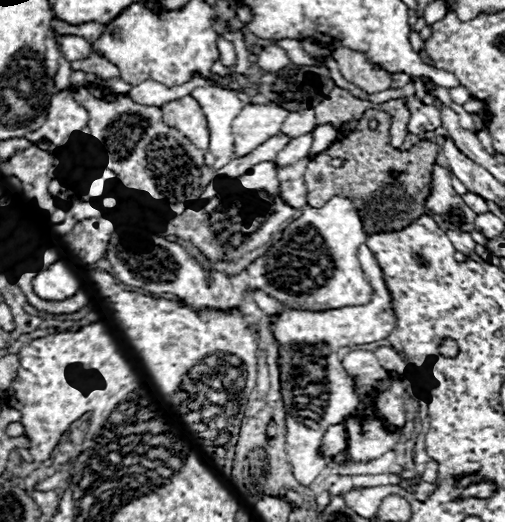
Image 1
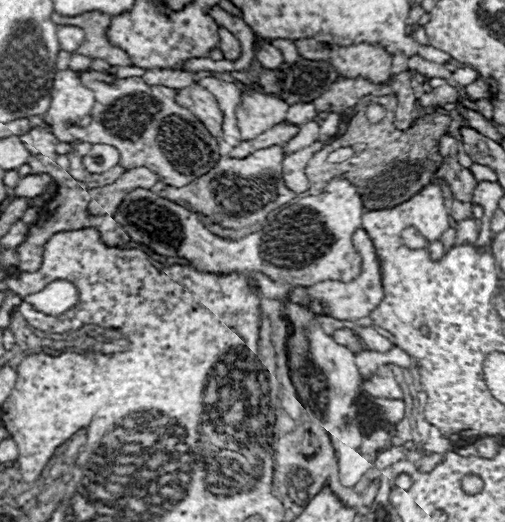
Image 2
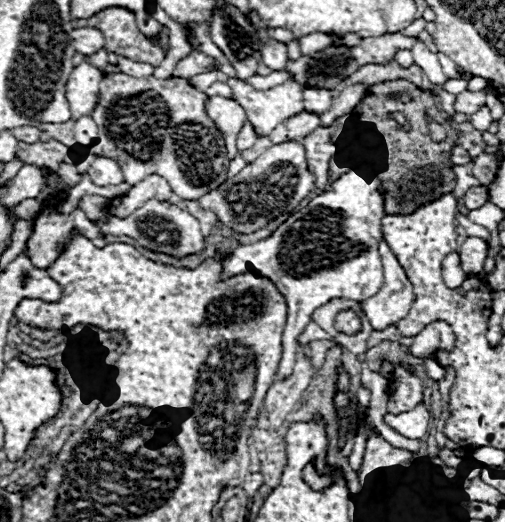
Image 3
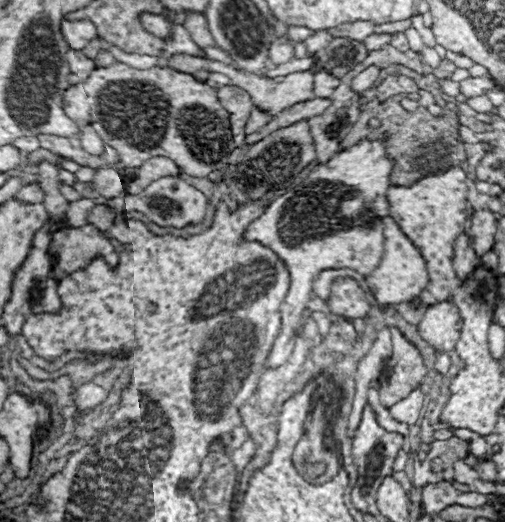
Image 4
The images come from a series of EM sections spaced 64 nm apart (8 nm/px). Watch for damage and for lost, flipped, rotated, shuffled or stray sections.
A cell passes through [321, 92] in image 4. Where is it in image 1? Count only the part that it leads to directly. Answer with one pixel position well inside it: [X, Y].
[300, 122]

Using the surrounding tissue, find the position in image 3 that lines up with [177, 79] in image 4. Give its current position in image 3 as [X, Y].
[177, 89]

